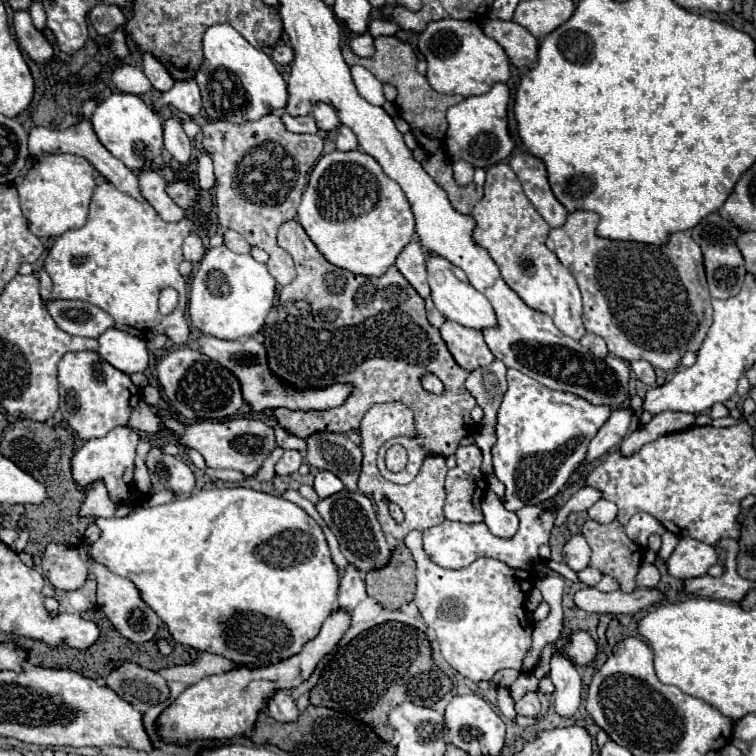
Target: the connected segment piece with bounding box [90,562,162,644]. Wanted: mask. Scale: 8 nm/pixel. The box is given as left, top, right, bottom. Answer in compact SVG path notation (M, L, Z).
M92 562L90 570L94 572L96 576L96 582L98 582L98 588L96 588L96 602L98 606L104 610L104 614L108 616L108 620L120 630L122 636L126 636L130 642L148 642L154 638L158 626L162 624L160 618L156 616L156 612L152 612L152 608L148 608L140 594L138 594L138 588L128 580L128 578L122 578L122 576L116 576L114 572L110 572L106 566L102 564L96 564Z

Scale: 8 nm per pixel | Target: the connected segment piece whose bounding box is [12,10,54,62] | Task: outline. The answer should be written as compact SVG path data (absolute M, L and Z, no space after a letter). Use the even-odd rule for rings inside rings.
M18 10L14 14L12 24L14 24L14 32L16 32L16 38L18 38L18 44L28 52L28 56L34 62L44 62L44 60L52 58L54 48L46 40L46 36L34 28L28 10Z

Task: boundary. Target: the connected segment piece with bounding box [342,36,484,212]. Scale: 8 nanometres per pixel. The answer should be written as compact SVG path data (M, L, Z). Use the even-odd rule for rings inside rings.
M380 36L380 38L376 38L376 54L370 56L370 58L356 56L348 46L342 48L342 56L344 56L344 60L346 60L348 66L360 64L366 70L370 70L382 84L392 84L398 90L398 96L396 96L394 104L396 104L400 116L410 124L410 132L414 134L414 138L420 144L420 148L424 148L428 152L428 160L422 162L422 168L448 194L448 200L450 200L452 208L456 208L456 212L470 212L474 208L474 204L482 198L484 190L482 190L482 186L476 186L476 184L458 186L454 182L454 176L452 176L452 160L444 152L444 136L446 136L446 128L448 128L446 110L450 106L462 102L464 98L462 96L438 94L428 84L428 80L422 74L418 74L418 70L416 70L418 58L416 58L412 46L406 44L406 42L400 42L394 36Z

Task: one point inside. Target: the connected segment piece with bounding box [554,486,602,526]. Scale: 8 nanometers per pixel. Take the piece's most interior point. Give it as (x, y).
(585, 497)

